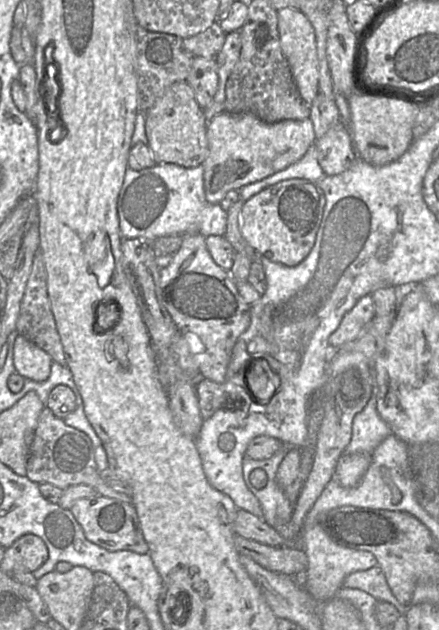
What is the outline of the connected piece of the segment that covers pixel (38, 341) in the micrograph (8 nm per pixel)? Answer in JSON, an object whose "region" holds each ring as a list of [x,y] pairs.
{"region":[[[38,250],[34,256],[31,273],[29,275],[26,289],[20,304],[16,330],[19,334],[36,344],[39,348],[46,351],[52,357],[53,361],[58,362],[62,366],[67,366],[60,335],[58,333],[55,318],[51,310],[47,289],[47,272],[40,250]]]}

